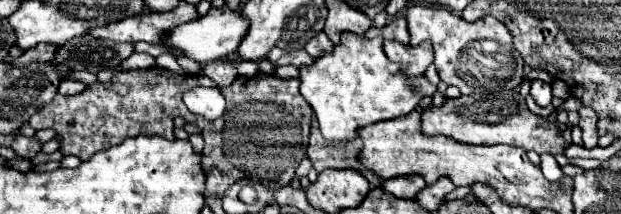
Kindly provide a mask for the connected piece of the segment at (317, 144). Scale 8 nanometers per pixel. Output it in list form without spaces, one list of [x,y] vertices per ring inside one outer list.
[[[313,126],[313,134],[319,138],[309,138],[307,158],[317,172],[323,172],[325,168],[357,168],[365,174],[365,178],[371,182],[371,186],[381,184],[381,178],[369,174],[369,170],[365,170],[357,162],[357,150],[361,150],[361,142],[353,140],[353,142],[337,146],[337,142],[323,140],[321,134],[317,134],[317,126]]]

